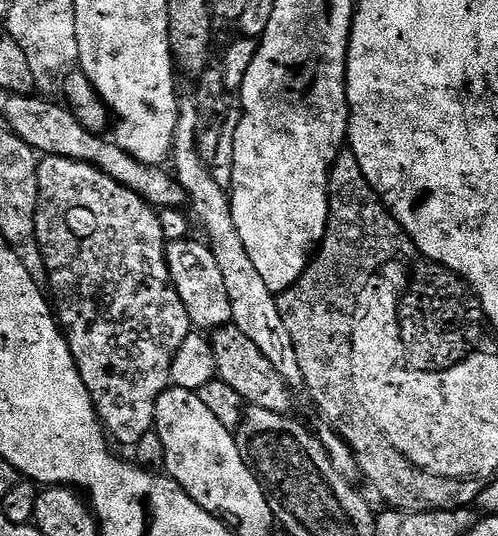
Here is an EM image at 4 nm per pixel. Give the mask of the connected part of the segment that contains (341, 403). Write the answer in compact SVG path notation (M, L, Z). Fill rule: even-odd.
M341 150L336 156L332 169L328 171L328 225L324 231L324 239L308 262L308 267L287 290L279 293L276 305L282 314L282 322L286 322L286 330L290 330L290 338L294 338L294 351L298 353L298 366L302 366L304 388L316 408L325 416L327 423L336 435L342 437L351 446L360 467L360 476L372 483L372 488L385 500L389 509L398 512L441 512L442 510L458 510L475 505L480 498L482 487L479 479L459 480L458 478L442 478L422 470L414 462L410 462L402 453L395 450L381 427L369 411L362 396L354 389L352 376L352 320L356 317L352 308L352 300L356 300L356 292L360 292L360 284L368 280L368 272L379 268L381 261L388 261L399 248L406 244L403 228L392 217L391 212L380 203L380 195L368 185L362 174L362 166L358 166L358 158L350 150Z

